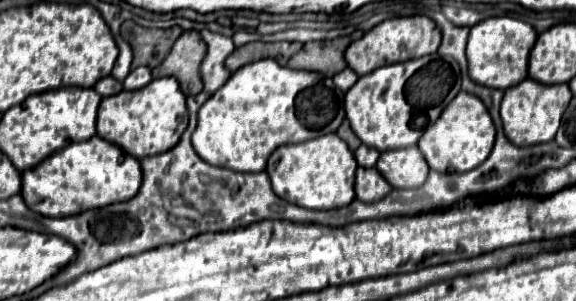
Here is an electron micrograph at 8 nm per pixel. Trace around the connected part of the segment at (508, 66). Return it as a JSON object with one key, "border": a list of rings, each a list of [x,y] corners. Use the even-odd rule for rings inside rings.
{"border":[[[490,17],[474,27],[470,27],[468,37],[468,75],[472,81],[492,87],[492,89],[508,89],[512,85],[518,85],[528,77],[528,57],[532,51],[532,45],[536,43],[536,29],[530,23],[512,19],[512,17]]]}

